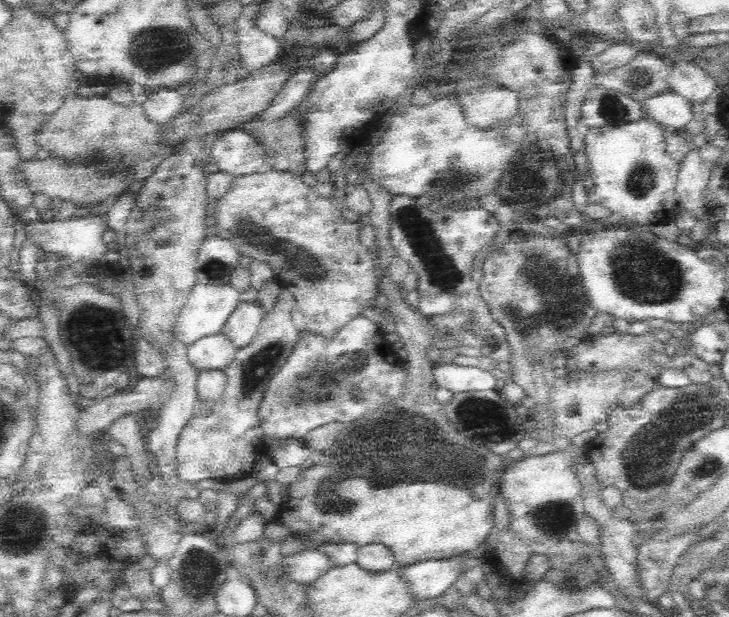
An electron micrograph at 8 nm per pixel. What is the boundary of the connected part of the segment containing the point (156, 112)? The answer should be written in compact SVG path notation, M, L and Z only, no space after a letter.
M158 90L156 94L150 94L148 100L142 104L146 110L146 118L150 122L156 122L158 126L174 120L184 106L184 96L180 96L176 90Z

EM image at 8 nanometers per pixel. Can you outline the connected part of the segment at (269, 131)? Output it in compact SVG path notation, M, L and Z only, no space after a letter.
M296 108L276 122L250 120L244 122L240 128L256 138L258 146L262 146L266 154L266 168L292 172L298 176L306 172L306 142L302 138L302 116L296 112Z

